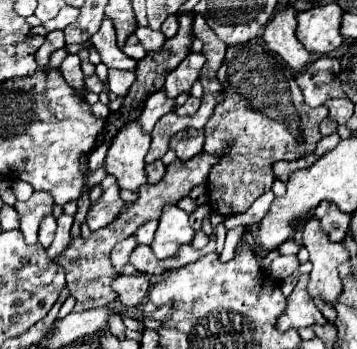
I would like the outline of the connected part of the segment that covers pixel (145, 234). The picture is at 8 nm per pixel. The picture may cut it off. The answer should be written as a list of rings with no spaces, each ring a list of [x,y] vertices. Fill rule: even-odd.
[[[149,221],[145,225],[141,225],[135,233],[135,239],[139,245],[149,245],[153,241],[153,235],[155,235],[155,229],[157,229],[157,221]]]

